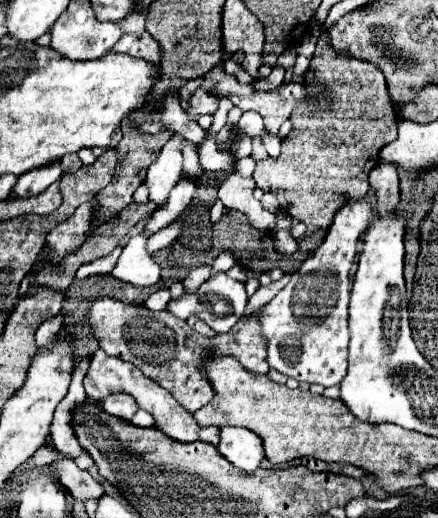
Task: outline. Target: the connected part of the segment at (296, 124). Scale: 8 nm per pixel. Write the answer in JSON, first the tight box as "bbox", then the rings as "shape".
{"bbox":[253,31,397,229],"shape":[[[327,31],[321,33],[317,41],[315,55],[311,59],[311,67],[305,75],[313,75],[313,79],[305,77],[313,87],[329,87],[333,95],[333,105],[329,111],[319,111],[313,113],[307,105],[301,105],[293,111],[291,121],[293,121],[293,131],[283,139],[281,145],[281,155],[275,159],[267,159],[257,163],[253,179],[259,189],[273,193],[279,201],[279,207],[289,213],[291,217],[303,221],[309,229],[313,227],[323,227],[327,229],[329,223],[333,221],[333,215],[341,203],[347,199],[363,197],[369,191],[369,171],[373,165],[379,163],[379,151],[383,145],[391,143],[397,139],[397,127],[395,127],[395,117],[393,117],[393,105],[391,97],[387,91],[387,81],[383,71],[373,65],[371,61],[355,59],[349,55],[339,55],[335,47],[331,47],[331,41],[327,37]]]}

